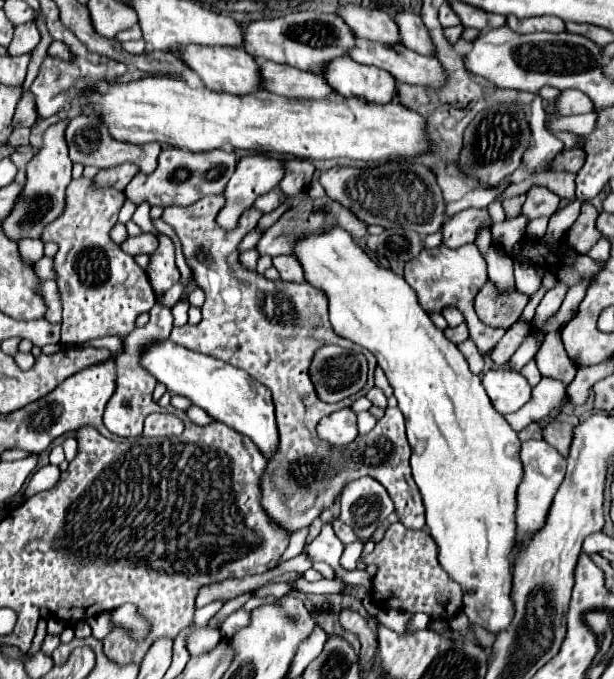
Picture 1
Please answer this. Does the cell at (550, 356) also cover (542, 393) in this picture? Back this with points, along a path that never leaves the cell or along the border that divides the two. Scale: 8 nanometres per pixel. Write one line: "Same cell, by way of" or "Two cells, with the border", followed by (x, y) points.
Two cells, with the border (542, 377), (554, 378), (555, 380), (561, 381), (567, 388)

